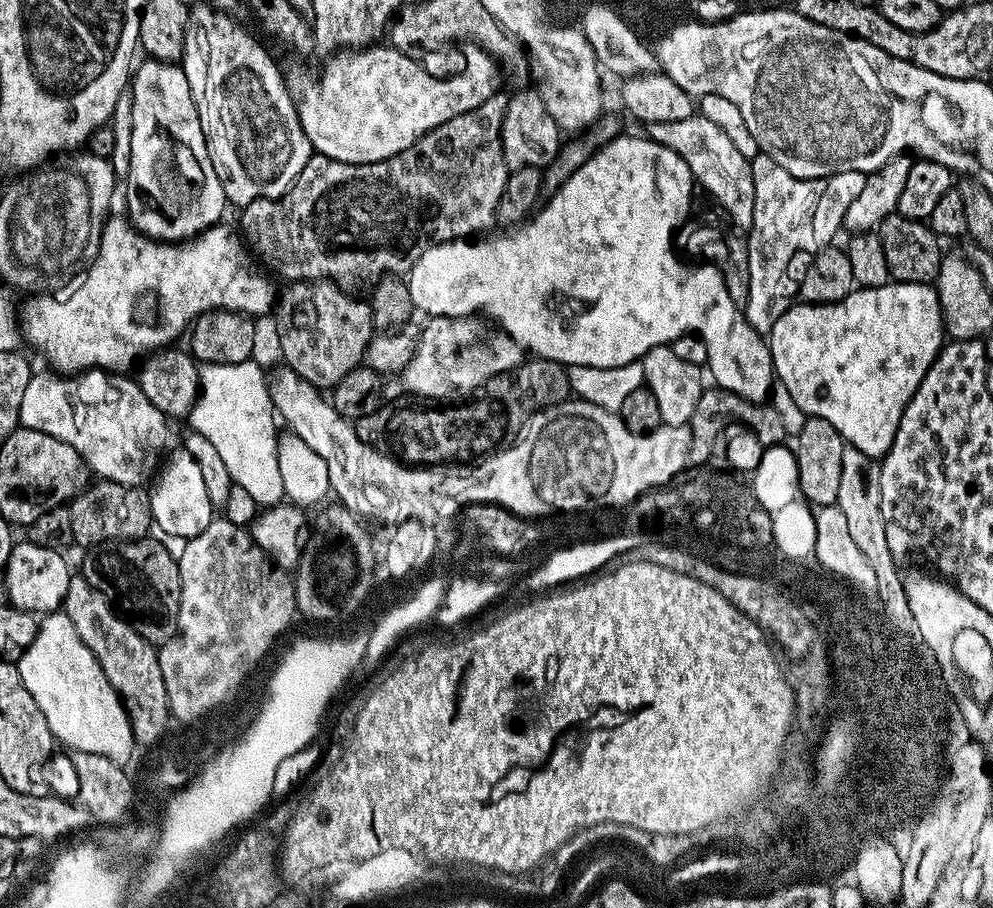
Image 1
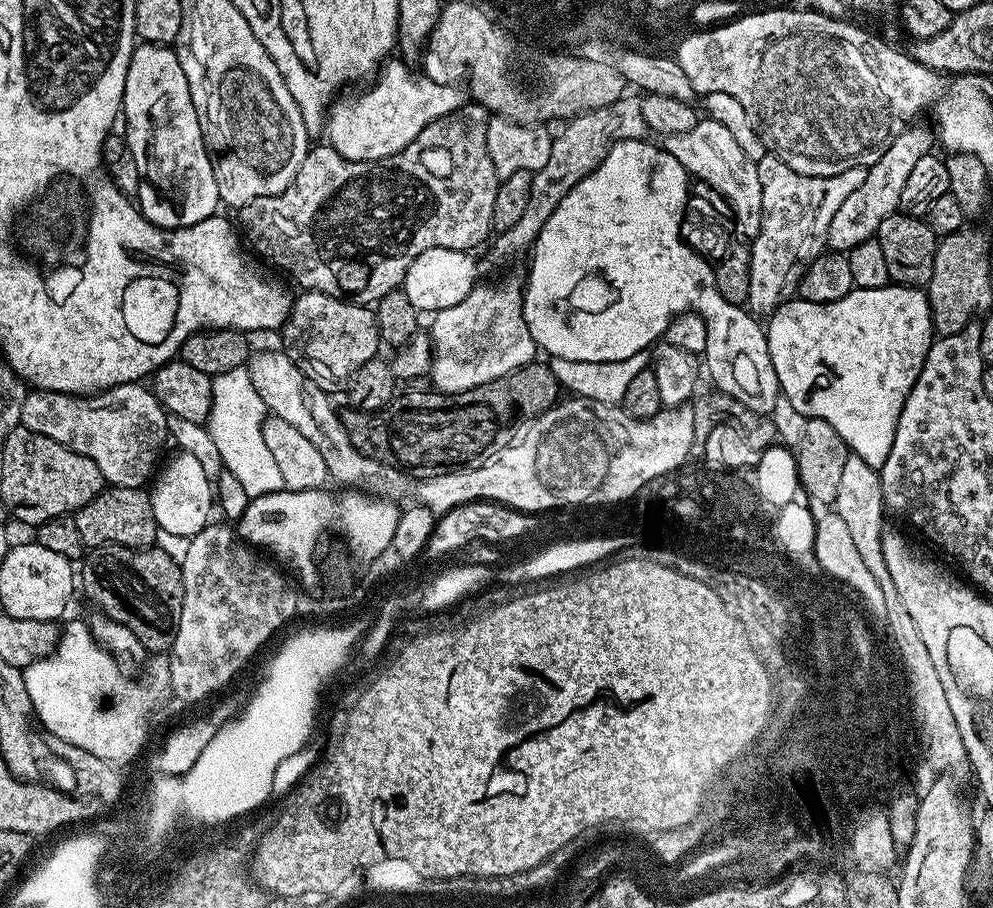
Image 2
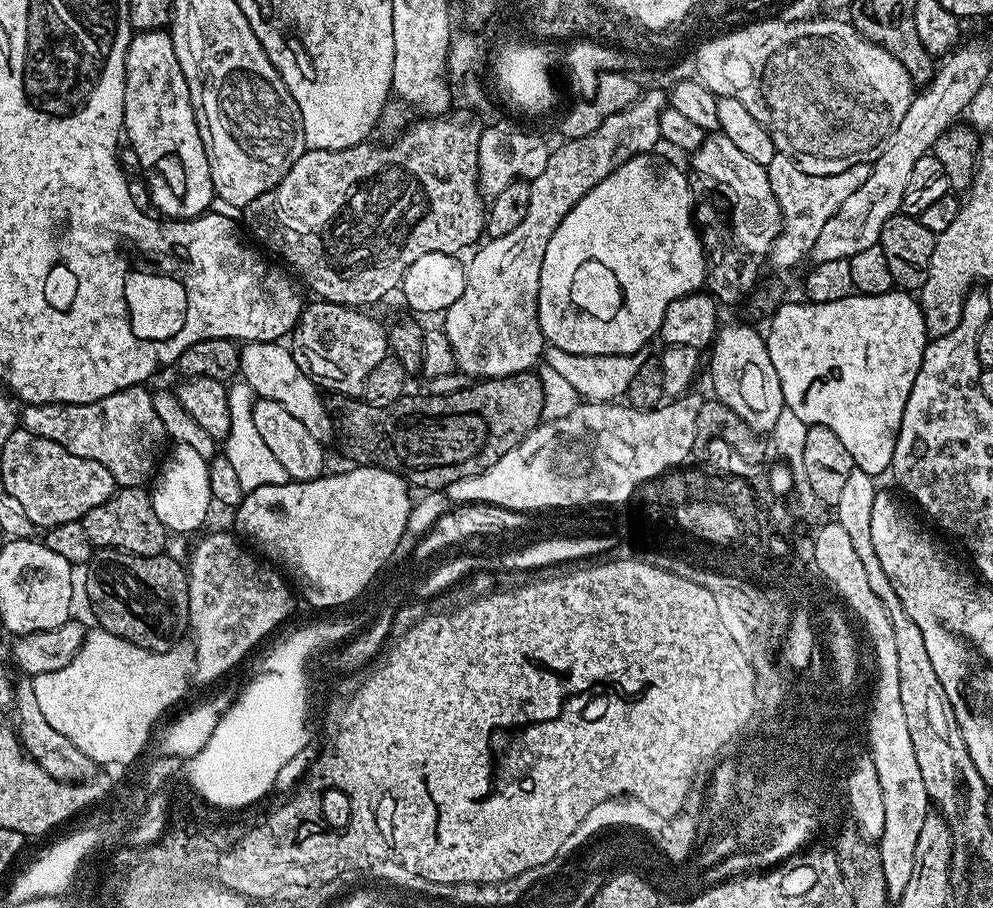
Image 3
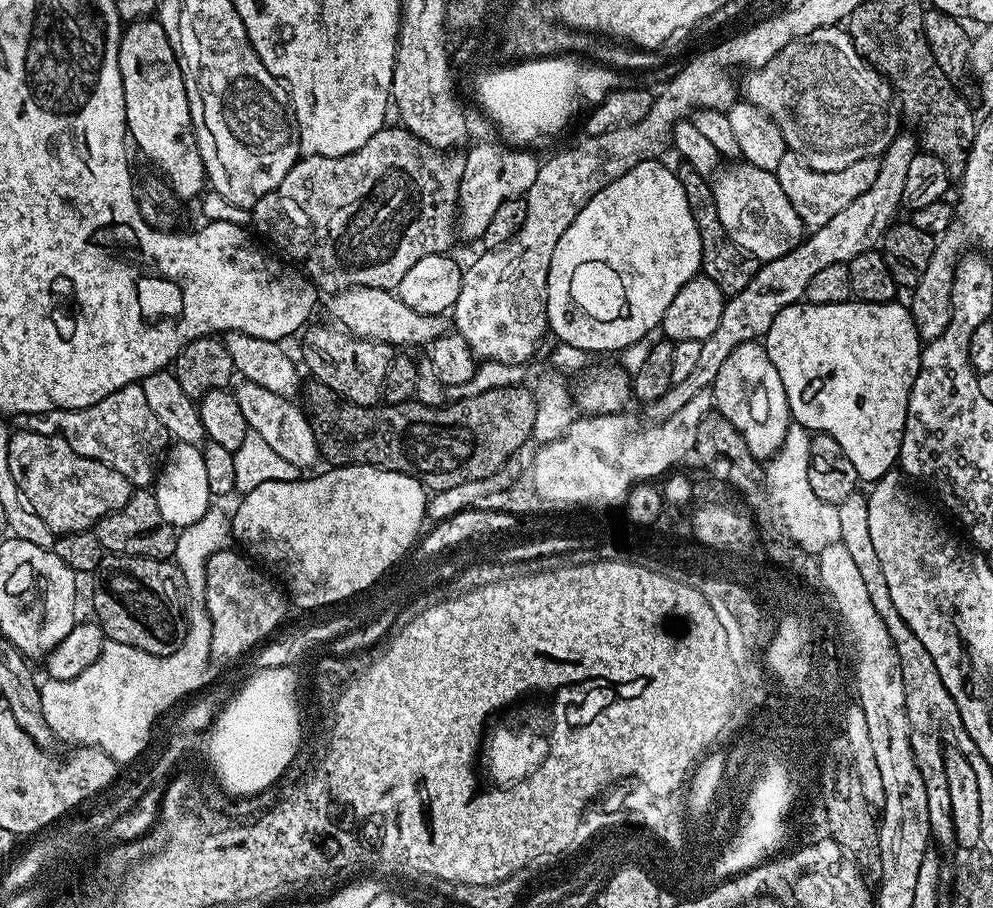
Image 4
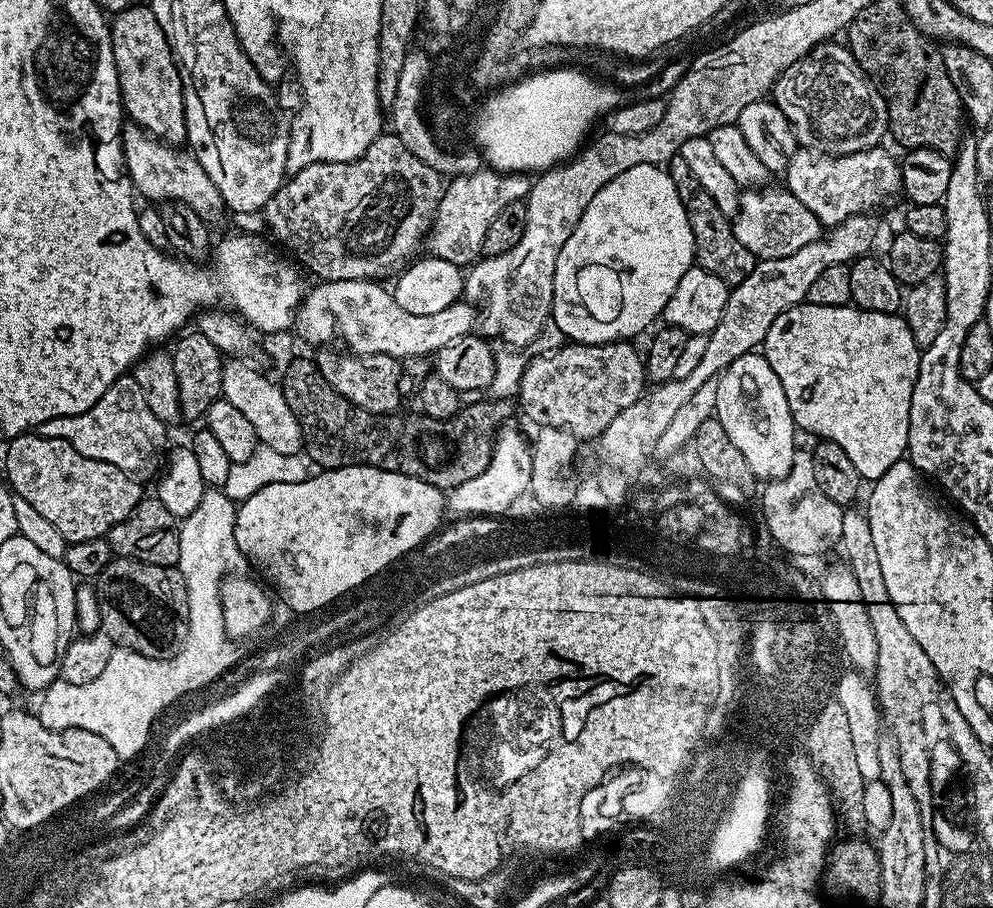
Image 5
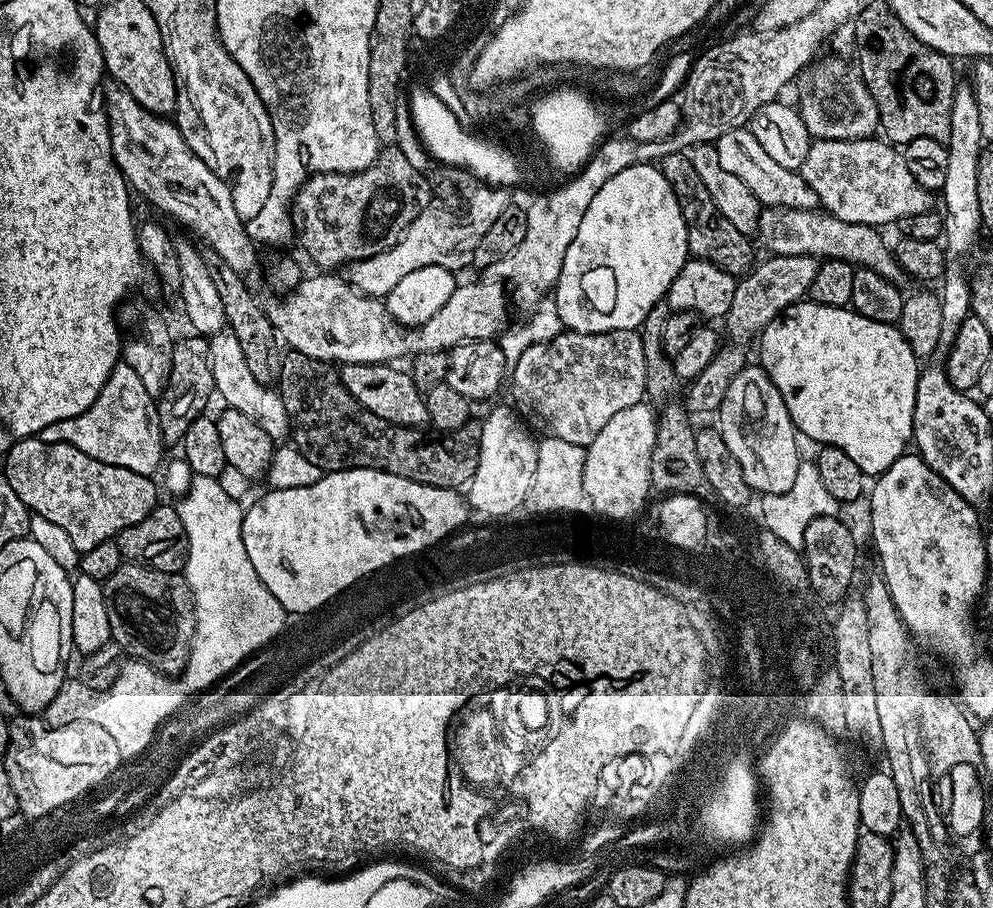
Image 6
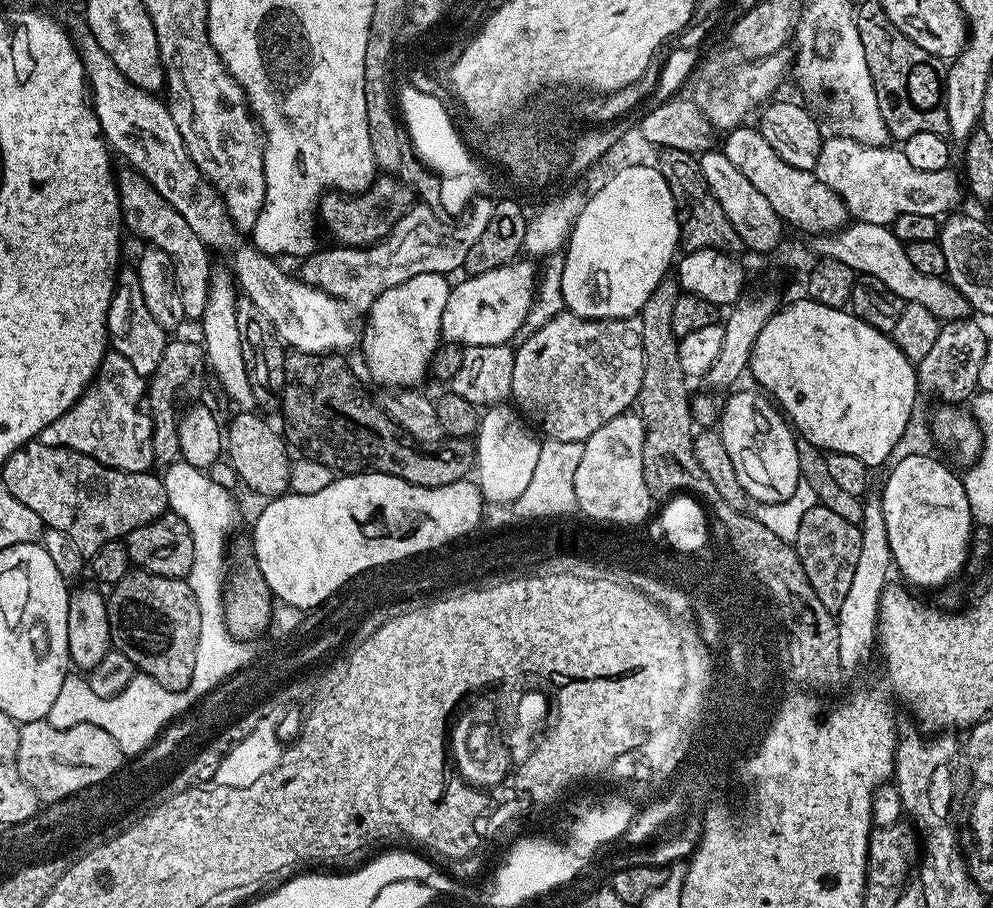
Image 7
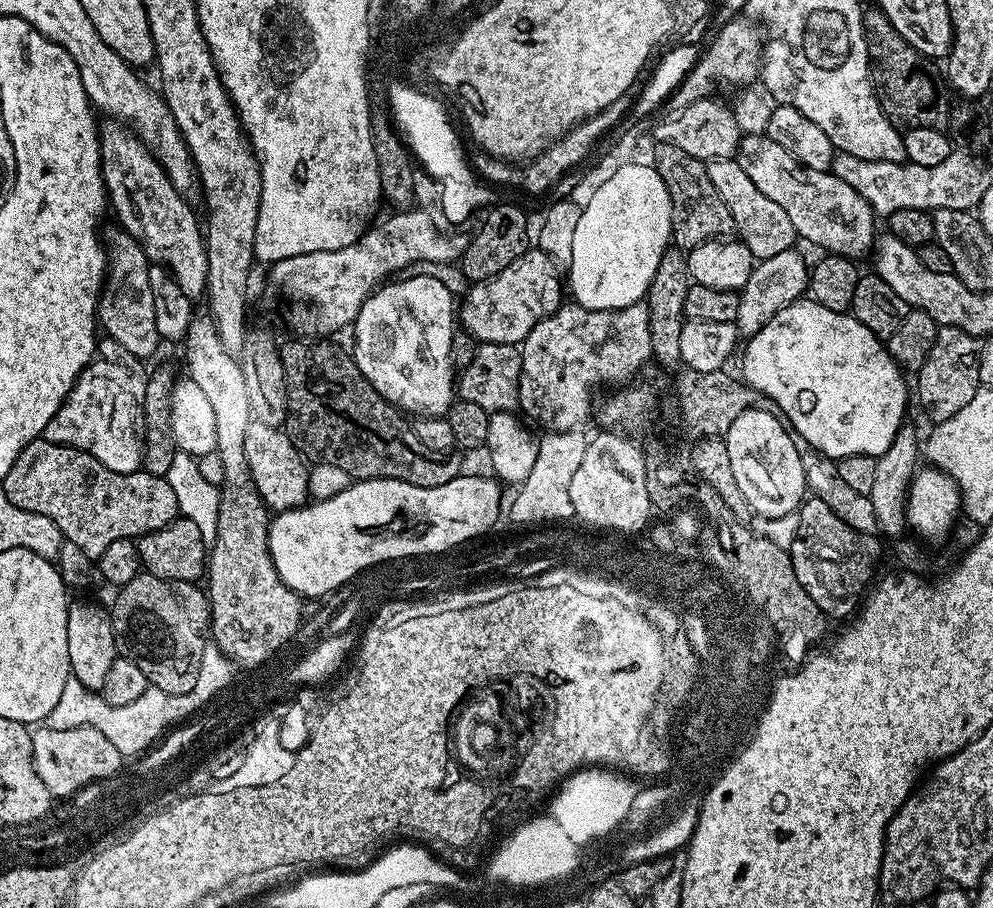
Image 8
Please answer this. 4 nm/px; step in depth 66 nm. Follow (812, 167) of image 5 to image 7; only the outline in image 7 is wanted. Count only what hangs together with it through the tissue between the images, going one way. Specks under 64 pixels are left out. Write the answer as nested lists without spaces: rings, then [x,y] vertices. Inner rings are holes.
[[[835,134],[829,135],[820,145],[820,153],[818,154],[818,162],[814,169],[816,176],[826,184],[842,200],[845,206],[848,208],[849,217],[855,218],[857,221],[865,224],[887,224],[891,225],[894,218],[898,218],[898,214],[926,214],[927,216],[934,216],[937,218],[943,217],[945,214],[951,213],[953,210],[959,209],[960,204],[960,186],[962,190],[961,177],[955,176],[952,173],[951,167],[943,168],[942,170],[917,170],[915,166],[910,166],[910,161],[907,160],[906,154],[903,150],[896,146],[885,146],[882,148],[875,148],[874,146],[866,146],[862,142],[854,142],[850,138],[845,136],[838,136]]]

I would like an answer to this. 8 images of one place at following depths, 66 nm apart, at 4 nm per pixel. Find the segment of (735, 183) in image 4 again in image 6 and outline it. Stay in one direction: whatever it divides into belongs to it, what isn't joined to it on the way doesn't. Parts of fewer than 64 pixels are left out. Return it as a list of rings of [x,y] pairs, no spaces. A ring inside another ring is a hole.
[[[765,207],[758,225],[759,247],[774,256],[814,256],[830,260],[845,260],[856,268],[869,268],[882,278],[903,285],[906,277],[896,261],[893,249],[884,245],[877,229],[870,224],[851,224],[834,218],[828,212],[813,208]]]

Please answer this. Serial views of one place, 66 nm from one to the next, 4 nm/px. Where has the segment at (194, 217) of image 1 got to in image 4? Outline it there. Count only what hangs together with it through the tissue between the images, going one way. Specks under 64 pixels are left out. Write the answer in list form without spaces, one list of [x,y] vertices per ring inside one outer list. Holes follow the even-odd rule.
[[[159,19],[133,20],[121,31],[118,70],[122,74],[131,143],[140,147],[146,159],[156,163],[155,171],[180,200],[188,202],[191,196],[206,188],[204,163],[196,145],[196,131],[190,118],[190,102],[186,98],[180,61],[176,59],[176,52],[170,46],[170,38]]]

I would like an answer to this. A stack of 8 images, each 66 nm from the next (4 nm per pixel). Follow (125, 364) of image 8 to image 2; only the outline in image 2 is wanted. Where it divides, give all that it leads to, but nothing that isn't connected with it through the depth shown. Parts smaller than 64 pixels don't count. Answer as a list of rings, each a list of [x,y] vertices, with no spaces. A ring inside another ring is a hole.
[[[137,382],[119,384],[113,388],[107,388],[105,392],[86,396],[71,396],[39,390],[29,391],[22,402],[20,423],[23,427],[34,430],[38,434],[46,434],[46,438],[54,438],[54,442],[90,458],[90,462],[94,462],[94,466],[102,470],[104,479],[109,485],[117,488],[144,488],[147,480],[149,479],[149,483],[157,471],[156,459],[164,448],[164,440],[166,444],[169,439],[168,418],[168,413],[160,405],[151,387]]]

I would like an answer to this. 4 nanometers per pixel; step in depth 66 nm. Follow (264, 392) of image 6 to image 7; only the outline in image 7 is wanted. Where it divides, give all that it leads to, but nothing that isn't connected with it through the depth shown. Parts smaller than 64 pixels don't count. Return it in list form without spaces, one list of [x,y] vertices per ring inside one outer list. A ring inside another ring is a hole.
[[[213,267],[209,274],[209,298],[206,302],[202,325],[204,325],[204,340],[202,347],[210,372],[220,379],[224,392],[240,410],[252,410],[257,407],[254,390],[251,389],[250,378],[247,377],[246,365],[242,360],[241,343],[235,314],[238,299],[238,285],[234,279],[231,267]]]

